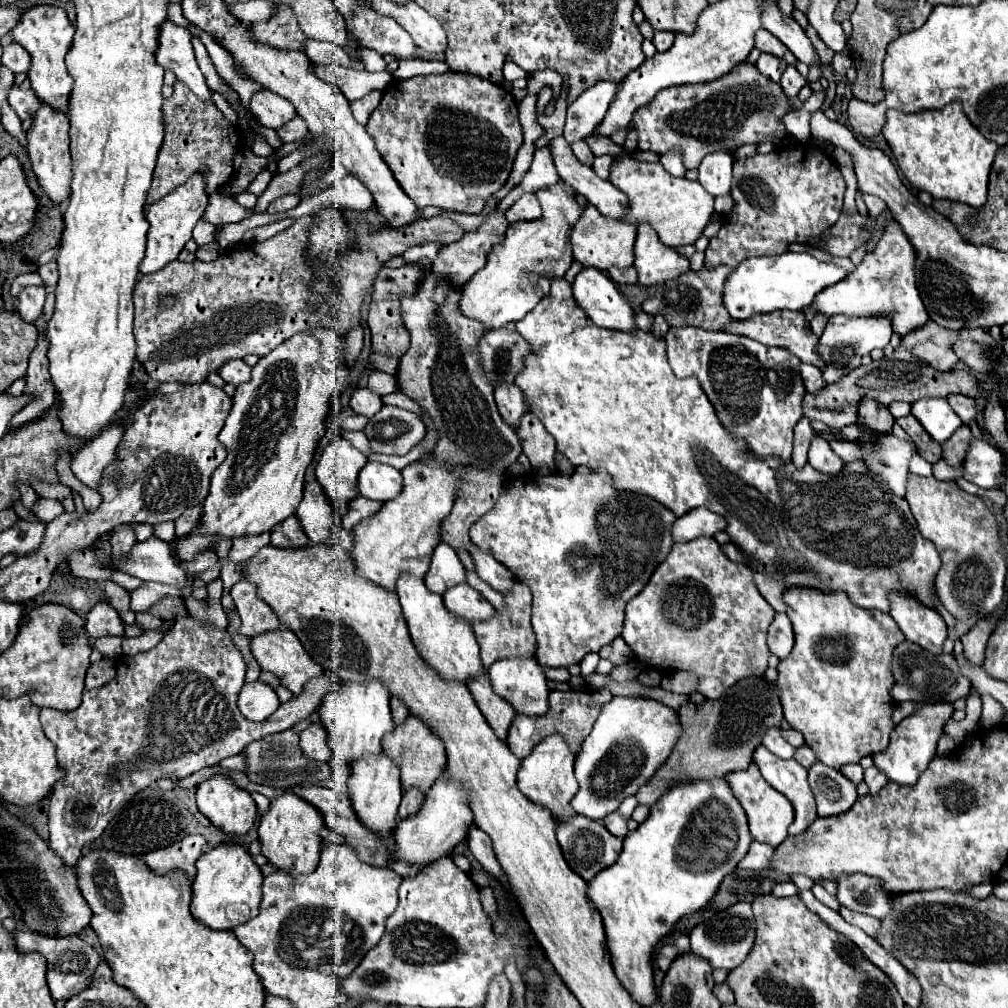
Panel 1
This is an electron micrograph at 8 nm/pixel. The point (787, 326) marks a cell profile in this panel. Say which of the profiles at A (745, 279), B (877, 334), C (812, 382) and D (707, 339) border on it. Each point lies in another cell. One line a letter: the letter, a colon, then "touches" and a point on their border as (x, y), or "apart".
A: touches (768, 313)
B: touches (818, 354)
C: touches (812, 365)
D: touches (764, 344)

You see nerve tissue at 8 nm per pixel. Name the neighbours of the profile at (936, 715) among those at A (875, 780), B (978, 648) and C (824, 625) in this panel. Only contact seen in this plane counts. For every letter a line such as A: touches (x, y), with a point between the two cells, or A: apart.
A: touches (882, 771)
B: apart
C: touches (888, 742)

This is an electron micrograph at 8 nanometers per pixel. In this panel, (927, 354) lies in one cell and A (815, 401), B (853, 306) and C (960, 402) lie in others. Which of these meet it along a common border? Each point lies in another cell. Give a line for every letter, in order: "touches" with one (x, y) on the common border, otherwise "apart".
A: touches (924, 361)
B: touches (916, 330)
C: apart

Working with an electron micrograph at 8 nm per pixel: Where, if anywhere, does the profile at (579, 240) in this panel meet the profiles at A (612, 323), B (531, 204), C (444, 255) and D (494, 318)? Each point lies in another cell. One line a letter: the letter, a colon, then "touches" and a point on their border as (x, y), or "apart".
A: touches (597, 268)
B: apart
C: apart
D: touches (569, 235)

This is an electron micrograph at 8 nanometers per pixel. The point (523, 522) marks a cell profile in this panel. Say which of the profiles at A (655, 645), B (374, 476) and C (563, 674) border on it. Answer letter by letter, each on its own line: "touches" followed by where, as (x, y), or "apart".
A: touches (643, 587)
B: apart
C: touches (554, 667)

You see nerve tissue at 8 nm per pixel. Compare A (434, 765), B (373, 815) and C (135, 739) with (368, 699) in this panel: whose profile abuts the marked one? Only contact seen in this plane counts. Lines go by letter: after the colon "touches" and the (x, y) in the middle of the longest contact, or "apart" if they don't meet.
A: touches (384, 736)
B: touches (365, 755)
C: touches (328, 694)

